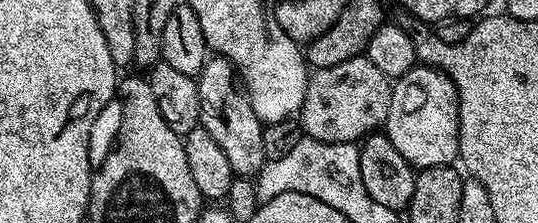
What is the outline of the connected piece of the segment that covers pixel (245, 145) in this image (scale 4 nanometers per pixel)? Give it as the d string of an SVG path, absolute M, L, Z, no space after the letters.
M208 56L197 78L197 84L200 126L209 131L209 135L213 135L213 140L219 144L222 153L229 158L229 167L233 167L236 177L254 178L267 161L263 146L264 124L257 119L251 102L241 92L235 66L224 57Z

